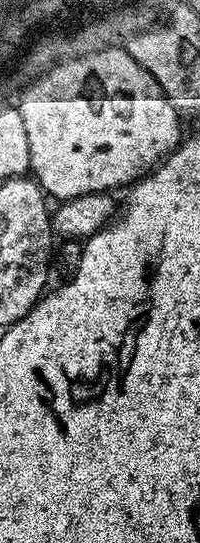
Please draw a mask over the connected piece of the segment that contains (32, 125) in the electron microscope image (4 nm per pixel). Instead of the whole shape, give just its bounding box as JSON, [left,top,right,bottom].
[17,47,181,200]

